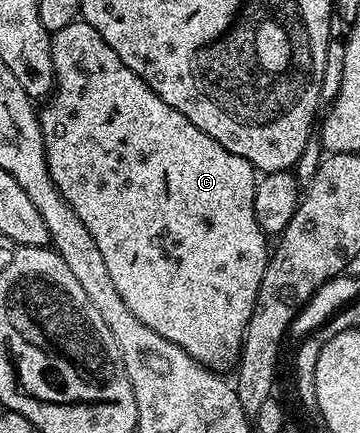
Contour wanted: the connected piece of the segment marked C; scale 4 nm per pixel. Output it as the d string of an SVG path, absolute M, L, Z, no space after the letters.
M80 18L74 20L65 30L57 30L51 37L51 61L55 71L55 87L49 99L38 109L39 126L43 135L45 146L45 158L49 166L49 174L57 186L57 190L69 202L69 206L85 222L85 230L93 234L93 242L101 250L101 258L105 258L105 266L109 270L109 278L113 278L113 286L117 288L117 294L121 296L121 302L133 312L133 314L149 326L149 330L157 330L161 338L169 338L189 358L193 358L198 364L211 369L212 372L227 374L238 365L239 351L243 349L243 336L247 332L247 324L251 321L251 315L257 302L257 294L261 286L261 278L265 274L265 266L269 259L269 237L267 233L257 226L253 214L253 194L257 183L257 170L248 160L237 154L229 154L221 142L209 138L185 114L173 110L169 102L161 102L155 91L146 84L117 54L113 54L113 46L93 30Z

